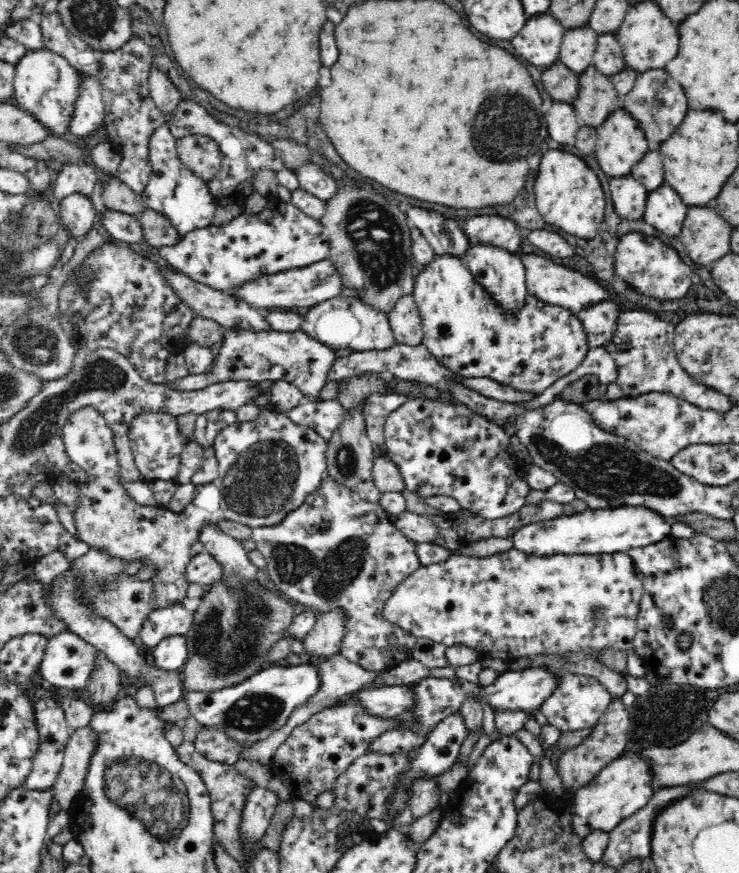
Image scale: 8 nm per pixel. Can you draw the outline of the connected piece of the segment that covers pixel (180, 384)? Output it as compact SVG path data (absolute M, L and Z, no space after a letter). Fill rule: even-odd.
M225 329L223 341L220 343L219 353L215 356L212 370L201 375L188 375L176 378L174 381L162 382L164 387L172 391L195 391L224 382L224 380L250 380L254 382L286 380L295 384L306 399L310 399L320 392L326 384L328 373L337 359L333 347L322 344L304 331L278 332L271 331L252 332L234 331Z

